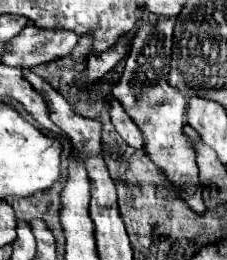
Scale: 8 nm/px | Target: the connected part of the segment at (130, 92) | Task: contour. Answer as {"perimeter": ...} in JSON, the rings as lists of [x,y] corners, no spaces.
{"perimeter":[[[158,20],[154,26],[148,22],[138,30],[130,56],[126,58],[126,68],[120,80],[112,88],[112,96],[122,104],[128,116],[138,124],[144,136],[144,152],[162,170],[168,182],[174,184],[176,192],[186,200],[190,210],[196,214],[206,212],[202,202],[202,186],[198,180],[196,154],[188,148],[188,138],[182,134],[186,98],[182,92],[168,84],[170,70],[170,50],[172,50],[172,20]]]}

